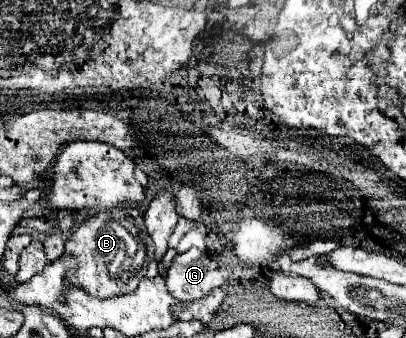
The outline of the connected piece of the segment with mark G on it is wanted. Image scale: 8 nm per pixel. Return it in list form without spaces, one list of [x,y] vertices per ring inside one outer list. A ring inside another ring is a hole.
[[[190,248],[188,252],[178,254],[166,276],[168,292],[180,302],[198,300],[222,284],[222,270],[212,260],[212,256],[200,252],[198,248]]]

